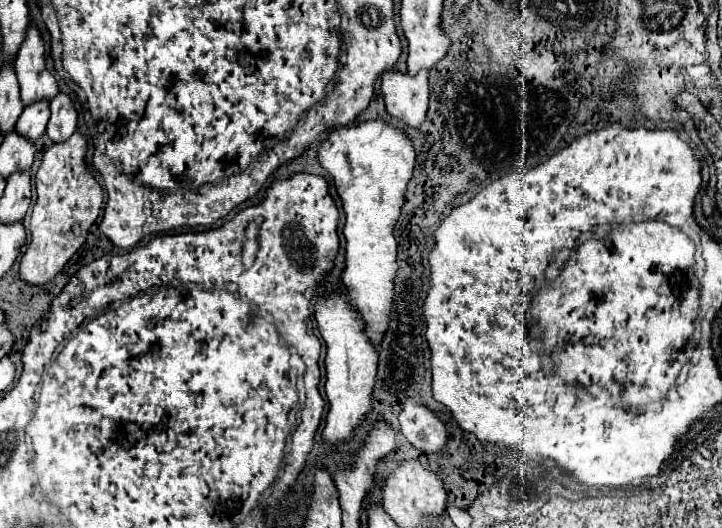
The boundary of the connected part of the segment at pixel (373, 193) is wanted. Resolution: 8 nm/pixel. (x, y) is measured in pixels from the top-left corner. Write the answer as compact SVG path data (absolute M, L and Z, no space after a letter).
M366 120L332 130L326 140L318 144L318 162L330 172L346 214L344 286L354 308L358 308L360 316L366 318L366 334L376 346L380 346L390 320L394 274L398 270L396 240L392 232L416 164L414 144L400 128L386 124L384 120Z

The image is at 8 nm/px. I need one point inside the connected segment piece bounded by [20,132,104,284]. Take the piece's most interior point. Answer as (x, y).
(69, 198)

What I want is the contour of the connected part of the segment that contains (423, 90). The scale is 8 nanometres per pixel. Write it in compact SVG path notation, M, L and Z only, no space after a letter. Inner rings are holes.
M400 70L382 74L380 86L386 102L386 110L408 126L418 128L428 110L428 70L420 70L416 76L408 76Z

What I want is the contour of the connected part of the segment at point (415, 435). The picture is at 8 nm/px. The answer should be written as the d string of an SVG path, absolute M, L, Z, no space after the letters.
M406 398L400 412L400 432L424 454L440 452L446 444L446 428L424 404Z

